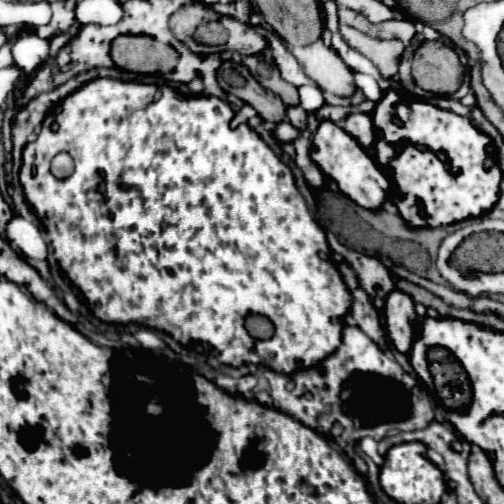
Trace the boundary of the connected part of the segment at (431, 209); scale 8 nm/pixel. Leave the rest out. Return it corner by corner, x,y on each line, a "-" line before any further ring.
387,90
385,96
377,102
373,110
373,124
377,128
375,154
377,162
389,170
393,184
403,194
405,212
411,216
403,216
409,226
447,226
465,218
479,216
489,212
499,200
499,186
503,180
503,172
497,162
487,166
487,146
491,138
483,134
473,122
465,116
459,116
451,110
441,110
429,102
403,102
395,90

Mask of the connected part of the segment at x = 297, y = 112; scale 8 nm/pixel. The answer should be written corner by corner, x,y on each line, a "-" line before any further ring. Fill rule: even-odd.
293,106
287,110
287,118
289,122
299,128
299,130
305,130
307,128
307,112
301,108
301,106

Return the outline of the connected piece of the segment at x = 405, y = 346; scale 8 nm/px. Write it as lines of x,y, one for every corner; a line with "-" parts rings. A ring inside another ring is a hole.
393,290
385,300
385,324
393,346
399,352
409,352
411,344
419,332
419,316
415,314
415,302
409,294
401,290

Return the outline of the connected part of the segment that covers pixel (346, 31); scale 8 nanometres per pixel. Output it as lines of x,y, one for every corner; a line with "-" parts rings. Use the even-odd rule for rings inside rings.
341,24
339,32
351,48
355,48
363,56
367,56
379,68
383,78
393,78
399,72
399,58
405,50
403,42
399,42
399,40
377,40
377,38
371,38
371,36
363,34
361,30
355,30
347,24

